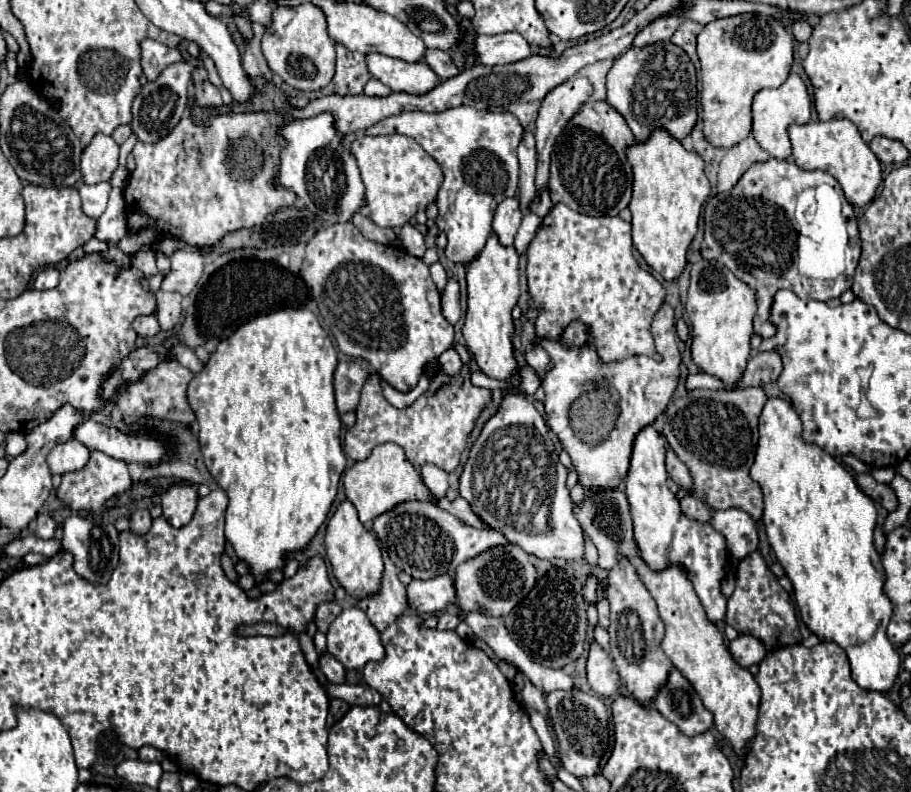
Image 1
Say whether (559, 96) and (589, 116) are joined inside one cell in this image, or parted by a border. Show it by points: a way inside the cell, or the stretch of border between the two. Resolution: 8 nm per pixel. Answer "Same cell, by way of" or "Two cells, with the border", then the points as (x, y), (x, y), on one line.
Two cells, with the border (551, 156), (556, 141), (562, 134), (564, 127), (568, 124), (568, 121), (574, 115), (577, 115), (579, 108), (582, 108), (582, 105), (589, 100)

